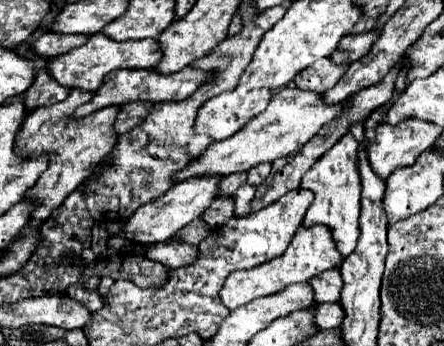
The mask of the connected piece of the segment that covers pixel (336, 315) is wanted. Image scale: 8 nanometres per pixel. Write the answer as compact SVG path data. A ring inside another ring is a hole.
M331 303L331 305L319 305L317 309L317 325L321 325L321 329L333 329L339 327L345 319L345 309L341 307L341 303Z

